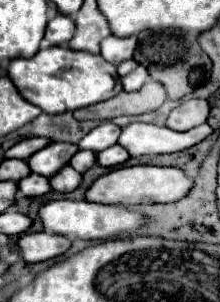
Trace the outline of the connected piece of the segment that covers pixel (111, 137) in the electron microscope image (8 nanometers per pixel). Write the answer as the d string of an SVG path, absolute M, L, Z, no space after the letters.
M101 123L99 127L95 127L93 131L89 131L81 141L79 141L79 149L89 149L89 151L103 151L107 147L117 145L121 127L117 127L115 123Z

